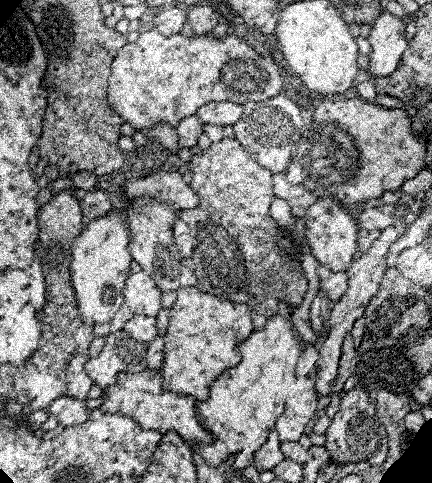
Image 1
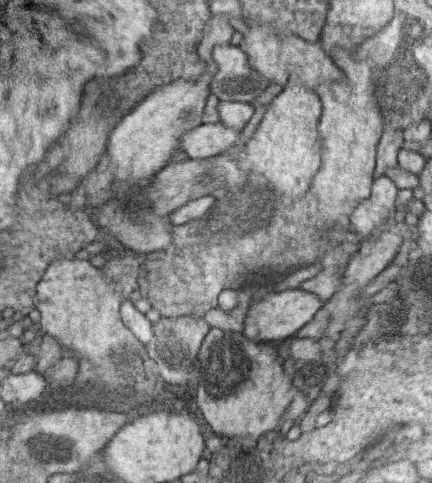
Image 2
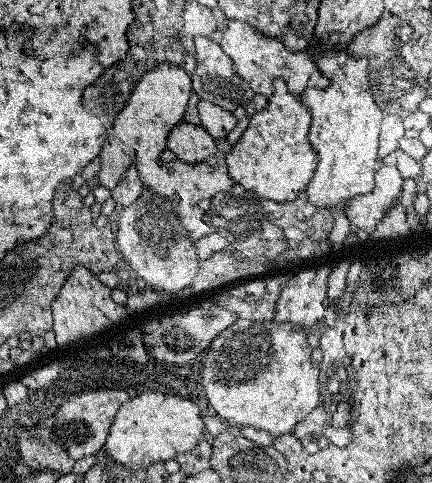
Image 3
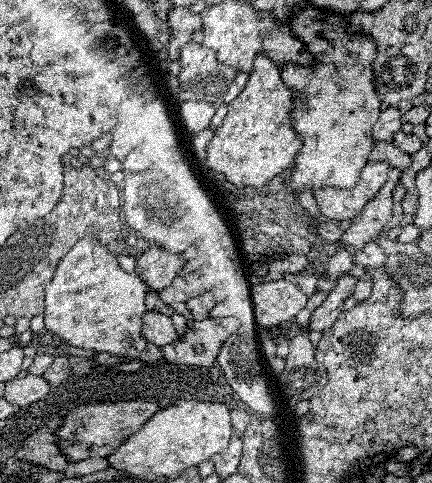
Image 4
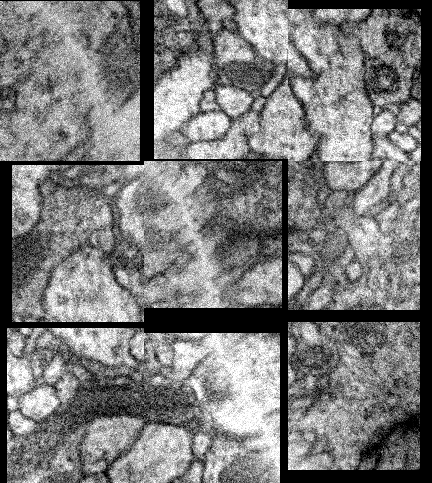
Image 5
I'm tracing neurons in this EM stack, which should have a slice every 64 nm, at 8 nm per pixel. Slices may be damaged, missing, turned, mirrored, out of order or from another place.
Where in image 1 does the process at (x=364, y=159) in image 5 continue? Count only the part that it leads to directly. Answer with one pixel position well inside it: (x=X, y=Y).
(x=245, y=405)

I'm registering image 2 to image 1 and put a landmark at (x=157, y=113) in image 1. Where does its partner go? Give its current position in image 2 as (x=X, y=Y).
(x=94, y=281)

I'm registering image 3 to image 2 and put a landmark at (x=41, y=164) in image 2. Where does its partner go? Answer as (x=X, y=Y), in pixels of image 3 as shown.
(x=75, y=178)

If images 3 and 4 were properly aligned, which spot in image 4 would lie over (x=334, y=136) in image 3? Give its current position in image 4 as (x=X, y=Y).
(x=317, y=125)

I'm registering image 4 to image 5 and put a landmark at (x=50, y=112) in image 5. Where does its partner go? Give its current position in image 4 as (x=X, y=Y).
(x=78, y=100)

